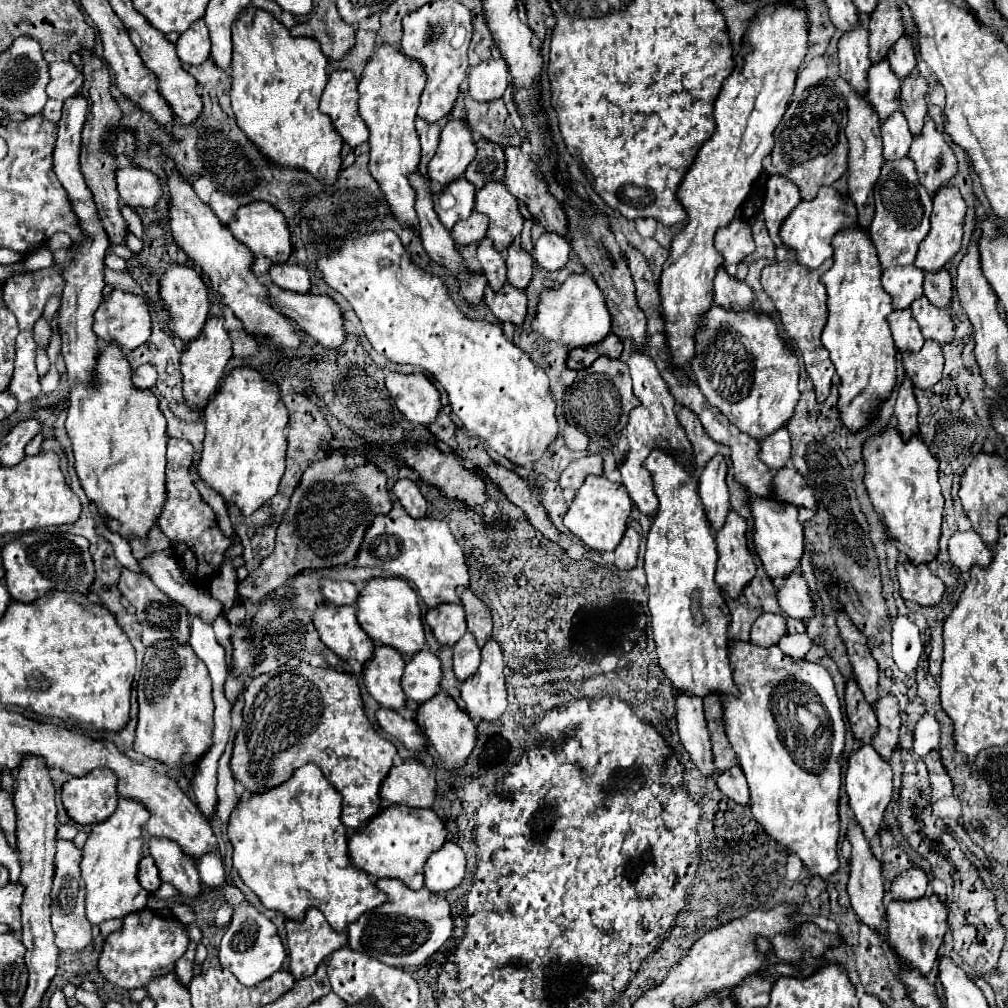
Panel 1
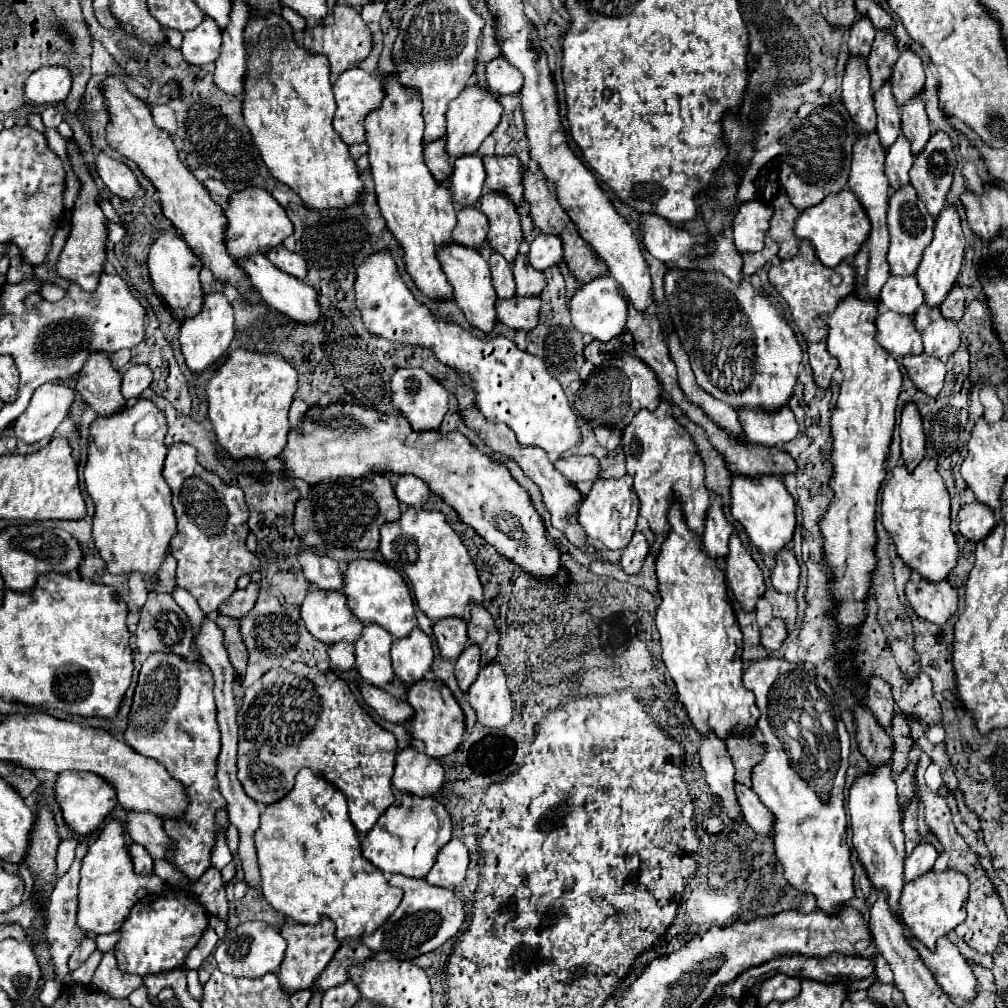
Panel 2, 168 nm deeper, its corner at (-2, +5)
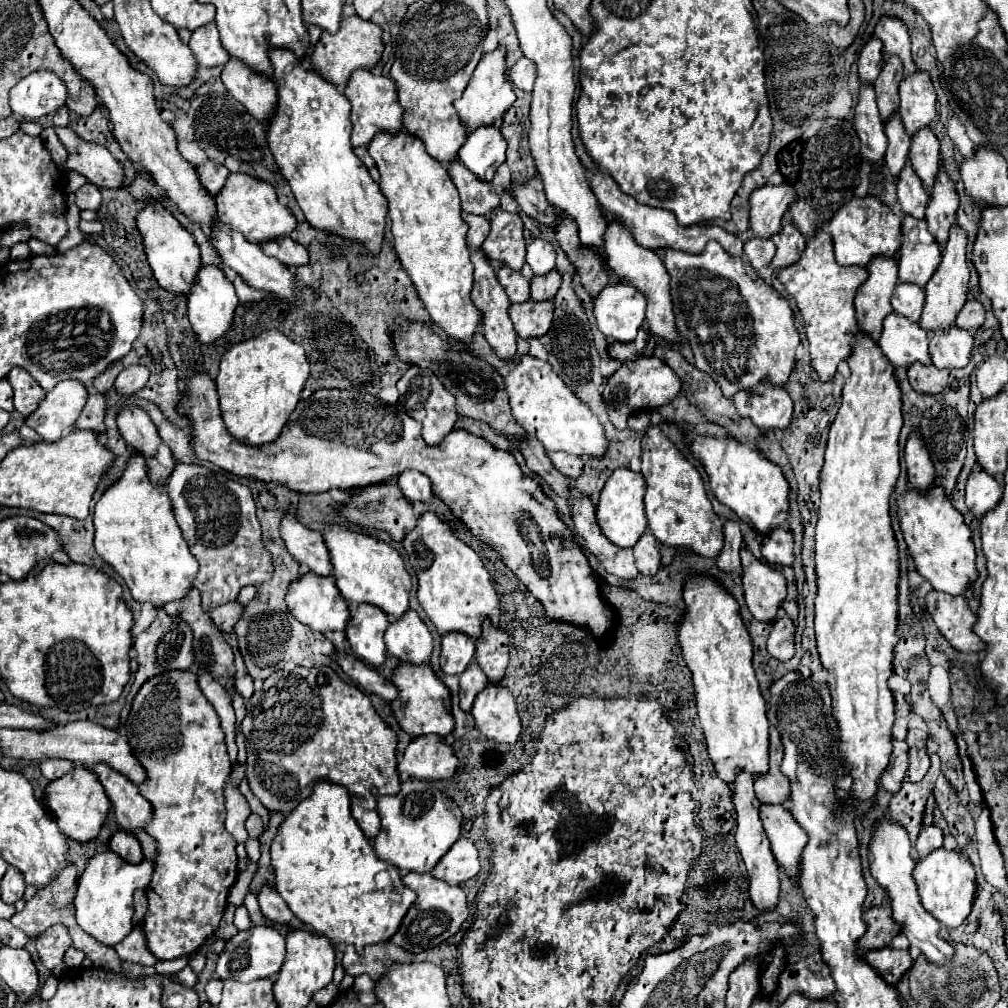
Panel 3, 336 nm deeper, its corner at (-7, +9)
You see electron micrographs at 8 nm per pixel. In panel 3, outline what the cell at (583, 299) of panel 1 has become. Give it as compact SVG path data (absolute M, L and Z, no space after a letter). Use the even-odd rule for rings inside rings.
M630 284L606 286L594 300L594 314L608 340L632 342L646 318L646 298Z

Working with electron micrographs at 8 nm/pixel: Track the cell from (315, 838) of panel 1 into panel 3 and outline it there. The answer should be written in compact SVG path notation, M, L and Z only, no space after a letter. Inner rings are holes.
M318 782L312 796L302 800L296 810L286 816L272 842L272 866L278 894L282 894L290 910L314 932L330 938L334 944L352 944L360 954L368 944L390 940L406 916L406 910L416 902L414 890L402 884L398 868L378 860L374 854L370 840L350 814L348 790L338 784Z

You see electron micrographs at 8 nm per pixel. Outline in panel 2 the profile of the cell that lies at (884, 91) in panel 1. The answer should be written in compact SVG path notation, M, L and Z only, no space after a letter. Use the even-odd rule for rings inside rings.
M885 82L885 86L881 86L881 90L875 92L875 110L877 110L877 134L883 148L887 148L901 132L899 106L897 100L893 100L889 82Z

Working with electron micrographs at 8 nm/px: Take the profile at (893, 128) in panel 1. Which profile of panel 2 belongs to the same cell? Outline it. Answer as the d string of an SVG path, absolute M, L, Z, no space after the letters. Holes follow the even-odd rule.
M899 134L895 144L887 148L885 156L885 174L893 188L909 182L911 164L913 164L913 152L909 150L909 140L903 134Z

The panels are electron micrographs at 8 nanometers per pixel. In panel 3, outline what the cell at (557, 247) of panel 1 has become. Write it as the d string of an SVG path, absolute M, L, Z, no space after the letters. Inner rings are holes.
M536 238L530 242L528 254L526 254L526 264L530 266L534 276L548 274L554 268L554 260L556 260L556 252L550 242L546 242L544 238Z

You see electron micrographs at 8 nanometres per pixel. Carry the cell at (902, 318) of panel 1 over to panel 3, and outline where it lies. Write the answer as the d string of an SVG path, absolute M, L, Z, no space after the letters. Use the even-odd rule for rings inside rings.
M896 312L884 318L884 330L878 346L894 368L908 368L914 362L930 364L928 332L922 330L918 322L912 322Z

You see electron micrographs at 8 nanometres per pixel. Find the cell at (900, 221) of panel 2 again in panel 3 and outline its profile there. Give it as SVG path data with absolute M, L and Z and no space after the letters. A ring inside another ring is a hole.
M904 216L902 248L898 258L898 276L902 282L924 288L942 262L942 250L928 232L926 220Z

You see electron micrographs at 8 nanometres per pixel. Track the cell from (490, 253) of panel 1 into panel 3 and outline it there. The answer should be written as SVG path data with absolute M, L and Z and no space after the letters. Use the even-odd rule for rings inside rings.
M502 266L498 272L498 282L502 284L510 302L516 304L516 302L530 300L530 280L526 280L520 272L514 272L508 266Z

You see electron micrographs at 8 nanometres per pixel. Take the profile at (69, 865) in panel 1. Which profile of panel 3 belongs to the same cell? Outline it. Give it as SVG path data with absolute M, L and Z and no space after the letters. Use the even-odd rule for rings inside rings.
M50 926L50 930L44 930L38 938L36 938L36 952L42 960L42 964L52 970L56 964L62 962L66 948L70 946L70 936L68 930L64 926Z

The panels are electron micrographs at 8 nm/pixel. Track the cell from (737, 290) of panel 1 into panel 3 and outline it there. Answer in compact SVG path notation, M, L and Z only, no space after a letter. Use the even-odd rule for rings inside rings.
M596 170L594 176L590 178L590 186L592 192L596 194L600 206L612 214L620 224L624 224L634 240L650 250L660 250L660 248L672 248L672 250L682 250L682 252L690 252L690 254L700 254L704 250L704 246L710 240L716 240L724 246L724 250L732 256L742 256L742 240L734 234L728 234L724 228L716 226L716 224L708 224L708 226L680 226L676 222L676 216L670 214L670 210L660 210L660 208L652 208L652 206L644 206L640 202L636 202L632 196L626 196L618 184L612 180L612 176L608 172Z

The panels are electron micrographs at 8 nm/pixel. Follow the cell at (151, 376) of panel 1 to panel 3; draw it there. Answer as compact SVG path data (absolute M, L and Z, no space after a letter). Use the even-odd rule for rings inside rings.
M128 366L118 374L118 378L114 382L114 390L116 390L116 394L132 396L138 390L142 390L142 386L148 382L148 376L150 376L150 372L146 366Z

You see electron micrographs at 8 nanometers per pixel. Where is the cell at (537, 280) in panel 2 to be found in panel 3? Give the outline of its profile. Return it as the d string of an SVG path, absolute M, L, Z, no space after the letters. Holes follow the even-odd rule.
M550 270L546 276L534 276L532 278L532 300L536 302L544 302L544 300L552 300L554 294L558 292L558 286L562 284L562 276L558 274L558 270Z

